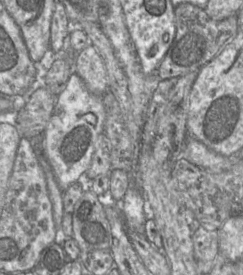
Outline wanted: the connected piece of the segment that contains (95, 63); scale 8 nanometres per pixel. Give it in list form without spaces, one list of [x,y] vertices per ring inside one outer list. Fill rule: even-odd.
[[[92,44],[76,53],[74,72],[80,76],[91,93],[104,96],[107,92],[108,83],[105,64]]]

